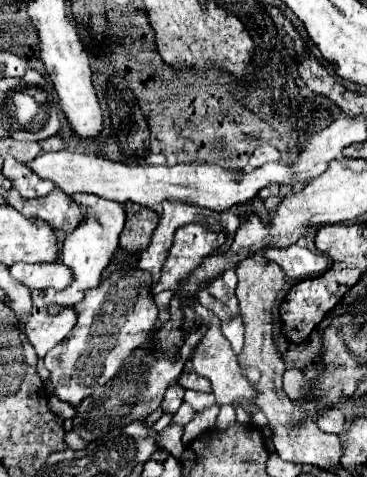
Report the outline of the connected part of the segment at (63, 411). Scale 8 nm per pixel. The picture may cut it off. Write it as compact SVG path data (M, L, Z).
M50 397L50 399L48 399L48 405L50 405L50 409L52 409L58 417L62 417L62 419L72 419L72 417L76 417L76 407L74 407L74 405L68 405L66 401L64 401L64 403L58 401L58 397Z

